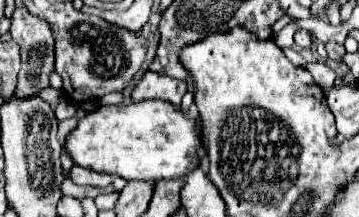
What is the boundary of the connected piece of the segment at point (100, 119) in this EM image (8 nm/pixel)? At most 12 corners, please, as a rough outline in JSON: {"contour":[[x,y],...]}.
{"contour":[[164,100],[98,106],[64,150],[124,180],[198,166],[196,120]]}

